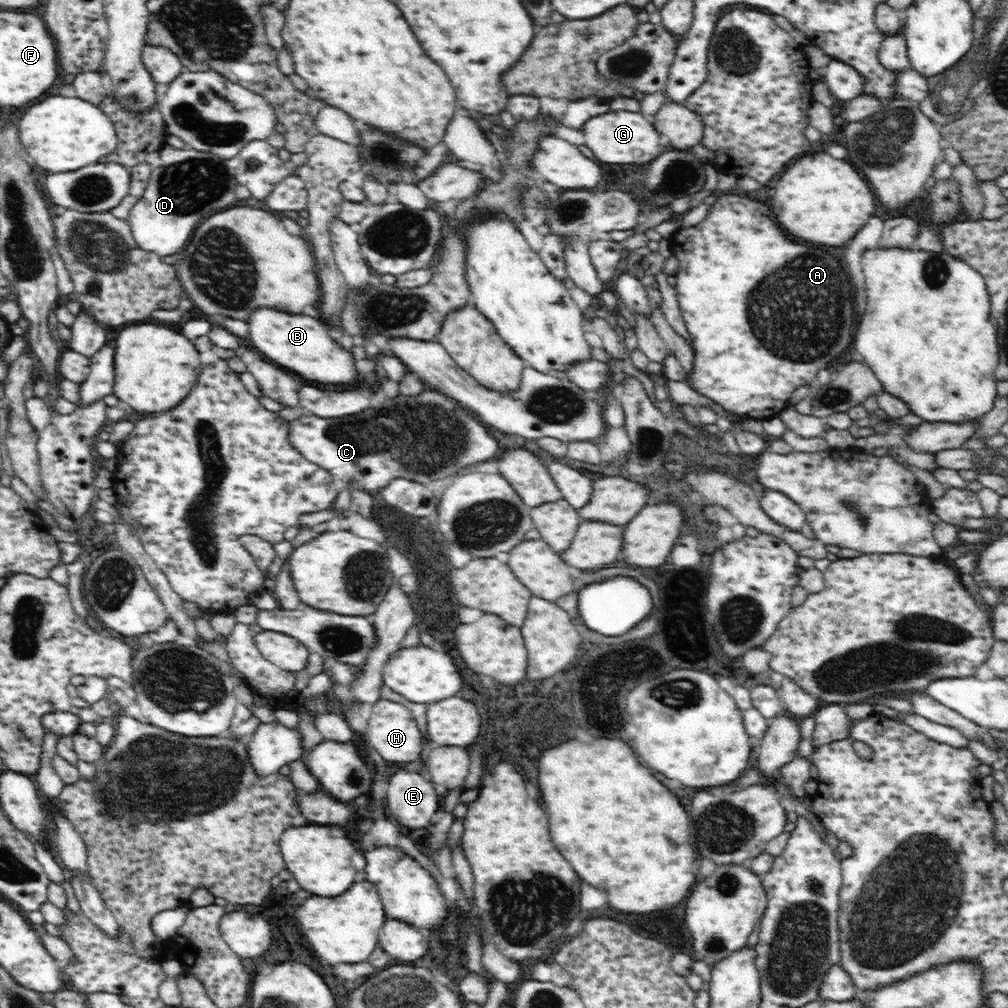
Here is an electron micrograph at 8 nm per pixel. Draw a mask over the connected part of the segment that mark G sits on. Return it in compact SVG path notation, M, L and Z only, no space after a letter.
M612 110L590 116L579 128L585 138L584 145L606 164L644 164L659 157L666 148L660 144L660 133L655 129L651 118L638 110Z

